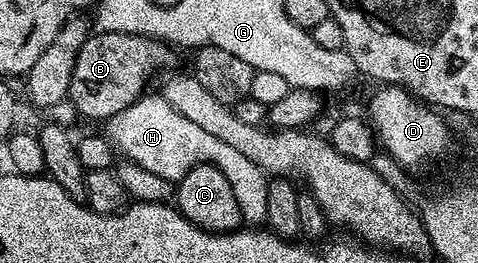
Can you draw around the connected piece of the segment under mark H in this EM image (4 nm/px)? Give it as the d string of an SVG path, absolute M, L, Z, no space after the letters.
M161 96L139 98L133 104L129 104L129 108L117 112L117 116L106 119L105 126L106 137L122 157L124 154L123 158L128 163L139 165L170 184L178 184L195 166L215 166L225 176L225 180L231 182L233 196L237 196L243 222L266 223L268 173L253 160L249 160L244 153L237 152L224 141L206 133L199 125L193 124Z

